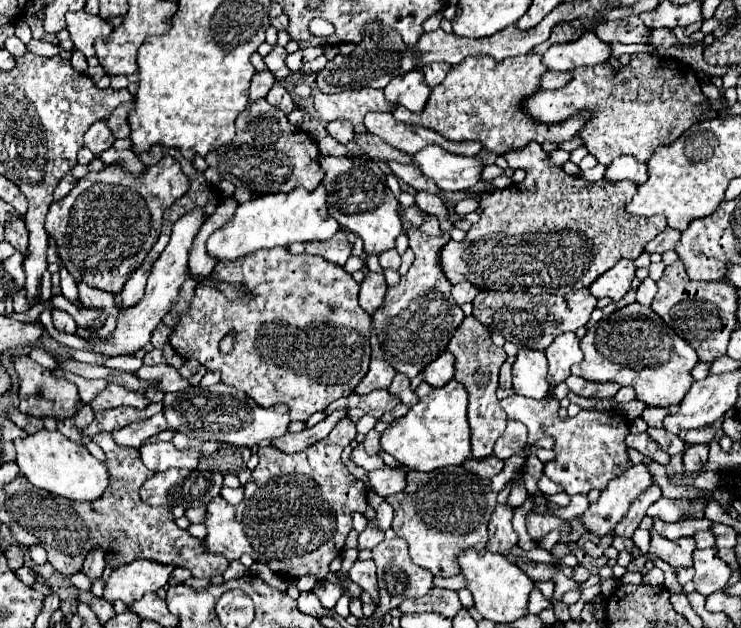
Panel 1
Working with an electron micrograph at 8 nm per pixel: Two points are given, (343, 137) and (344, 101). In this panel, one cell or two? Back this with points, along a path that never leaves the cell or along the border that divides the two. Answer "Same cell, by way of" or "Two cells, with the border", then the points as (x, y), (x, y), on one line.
Two cells, with the border (326, 124), (334, 122), (335, 120), (349, 121), (353, 123), (354, 131), (356, 132), (356, 134)

